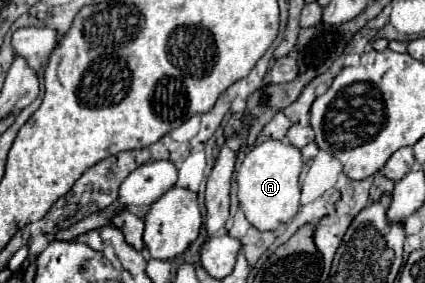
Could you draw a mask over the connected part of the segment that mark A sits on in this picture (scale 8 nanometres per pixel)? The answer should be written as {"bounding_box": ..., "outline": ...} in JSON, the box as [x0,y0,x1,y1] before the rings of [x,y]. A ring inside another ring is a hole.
{"bounding_box":[237,140,303,230],"outline":[[[265,140],[247,152],[237,172],[237,196],[245,218],[259,230],[277,230],[299,210],[299,174],[303,168],[301,152],[281,140]]]}

